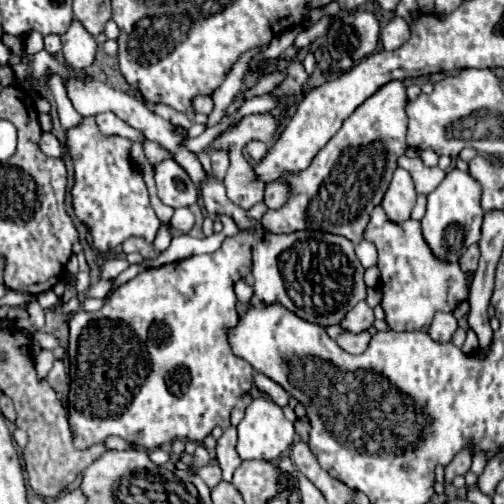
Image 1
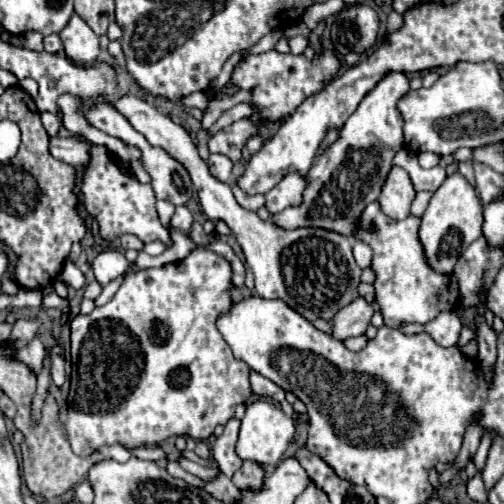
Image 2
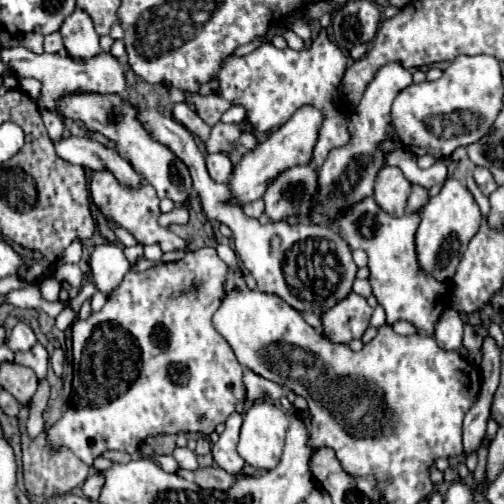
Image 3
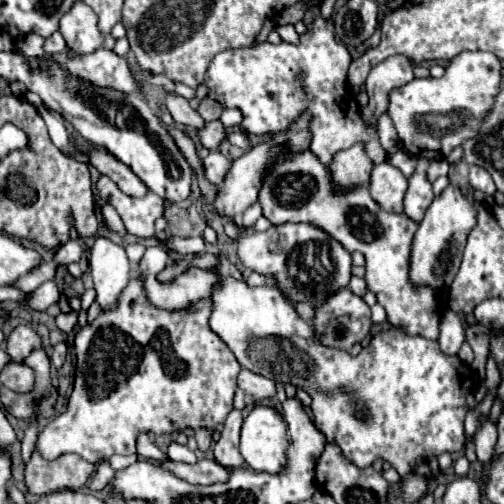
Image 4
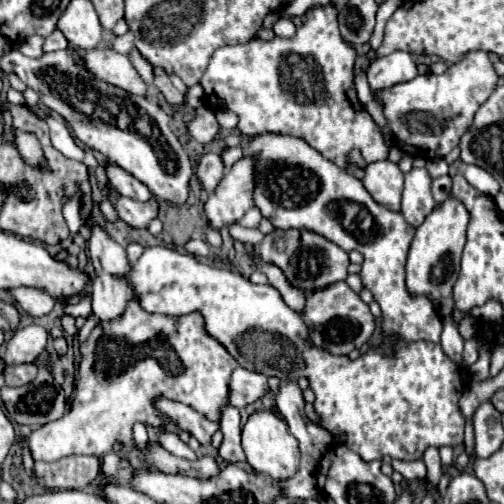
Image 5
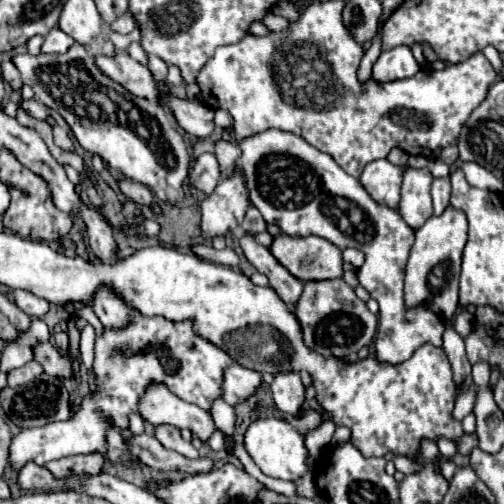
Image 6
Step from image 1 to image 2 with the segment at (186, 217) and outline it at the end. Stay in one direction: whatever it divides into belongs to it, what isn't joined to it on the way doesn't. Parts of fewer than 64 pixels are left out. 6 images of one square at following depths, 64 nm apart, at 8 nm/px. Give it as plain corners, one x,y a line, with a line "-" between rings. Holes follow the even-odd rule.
178,206
176,212
174,212
174,216
172,216
172,220
170,220
172,228
182,230
182,232
188,232
190,226
192,226
192,222
194,222
194,218
192,218
192,214
190,214
190,210
186,206

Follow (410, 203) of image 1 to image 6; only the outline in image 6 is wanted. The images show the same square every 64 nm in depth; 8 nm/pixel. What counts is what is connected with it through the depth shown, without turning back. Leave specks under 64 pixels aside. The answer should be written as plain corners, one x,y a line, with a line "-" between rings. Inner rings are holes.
374,160
366,164
362,176
362,186
366,192
388,208
396,208
400,202
400,184
402,184
402,168
390,164
388,160

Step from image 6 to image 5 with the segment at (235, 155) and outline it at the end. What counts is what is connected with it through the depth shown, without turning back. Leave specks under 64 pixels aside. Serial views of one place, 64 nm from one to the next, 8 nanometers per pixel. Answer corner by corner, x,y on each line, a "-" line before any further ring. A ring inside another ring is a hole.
226,148
224,150
224,154
222,154
222,160
224,160
224,166
226,166
226,172
232,168
232,164
236,162
236,160
240,160
244,154
242,154
242,150
240,148

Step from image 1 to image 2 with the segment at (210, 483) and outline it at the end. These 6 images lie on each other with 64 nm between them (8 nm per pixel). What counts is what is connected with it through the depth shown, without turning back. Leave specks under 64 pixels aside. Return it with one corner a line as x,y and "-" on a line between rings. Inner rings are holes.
180,458
178,462
180,462
180,466
182,466
186,472
190,472
190,474
202,478
204,482
212,482
212,480
216,480
218,474
220,474
218,468
210,468
210,466
206,466
206,464
196,464
196,462
190,462
190,460
184,460
184,458

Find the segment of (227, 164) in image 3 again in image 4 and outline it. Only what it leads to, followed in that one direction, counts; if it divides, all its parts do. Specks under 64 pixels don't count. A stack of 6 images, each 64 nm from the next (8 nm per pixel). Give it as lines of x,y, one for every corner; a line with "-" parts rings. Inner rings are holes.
218,150
210,152
206,158
204,158
204,170
206,170
206,176
212,184
220,186
230,170
230,160
226,156
222,156

